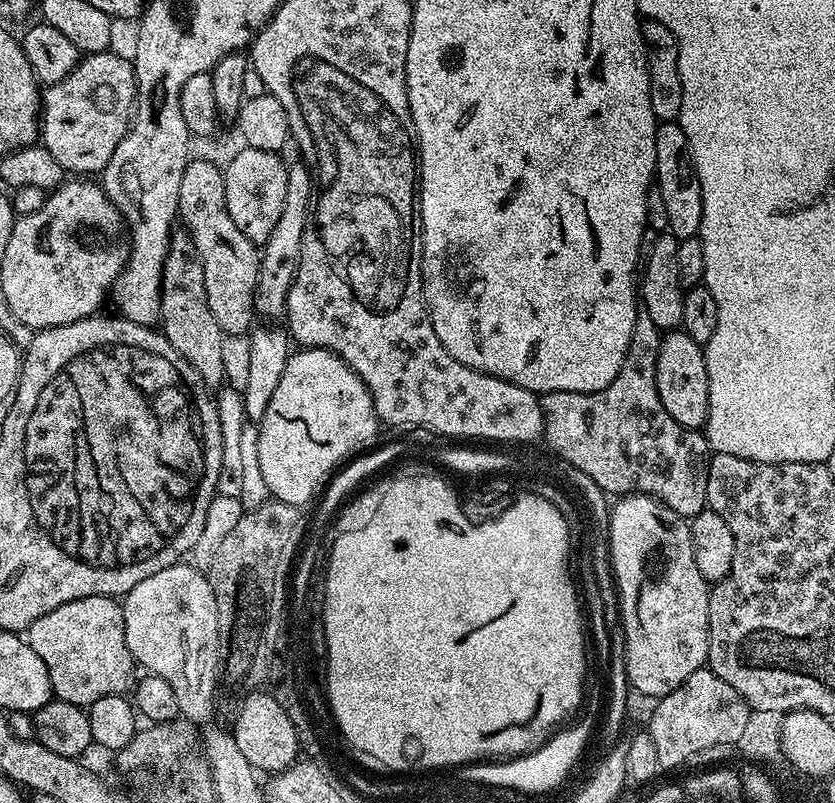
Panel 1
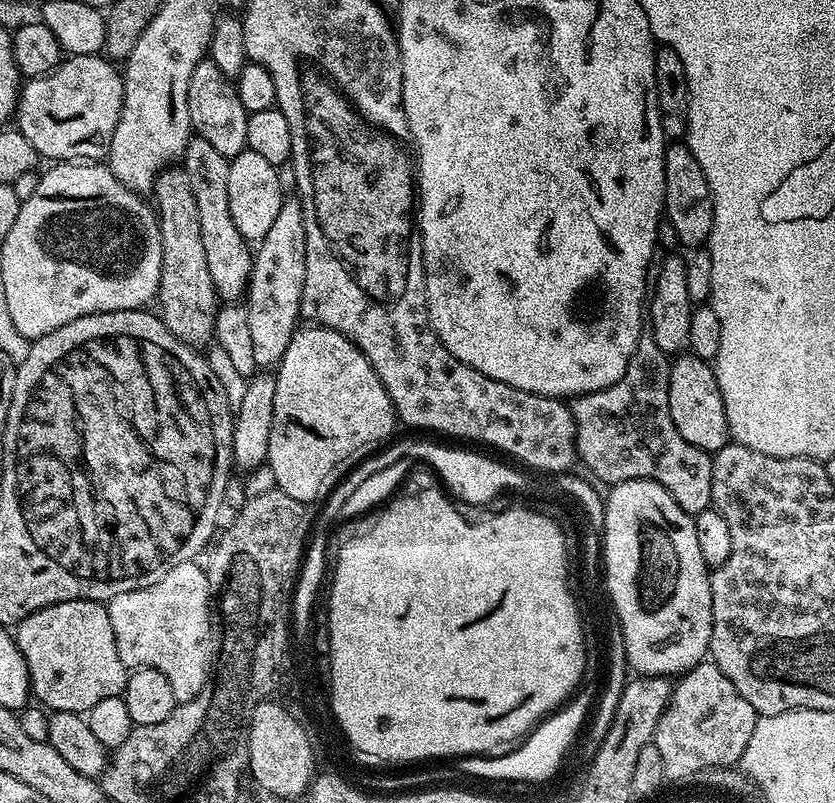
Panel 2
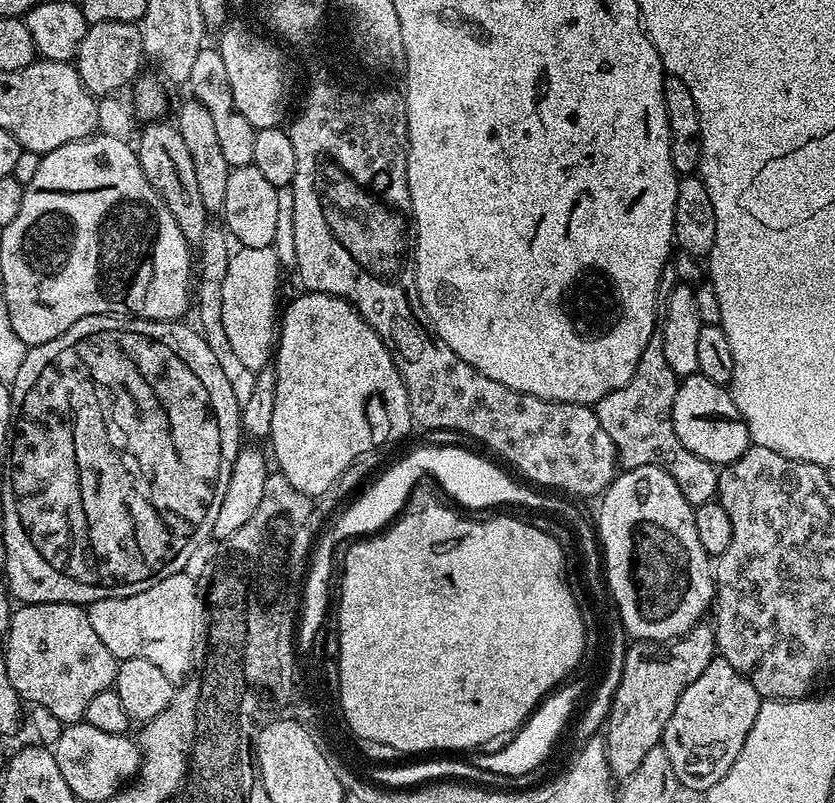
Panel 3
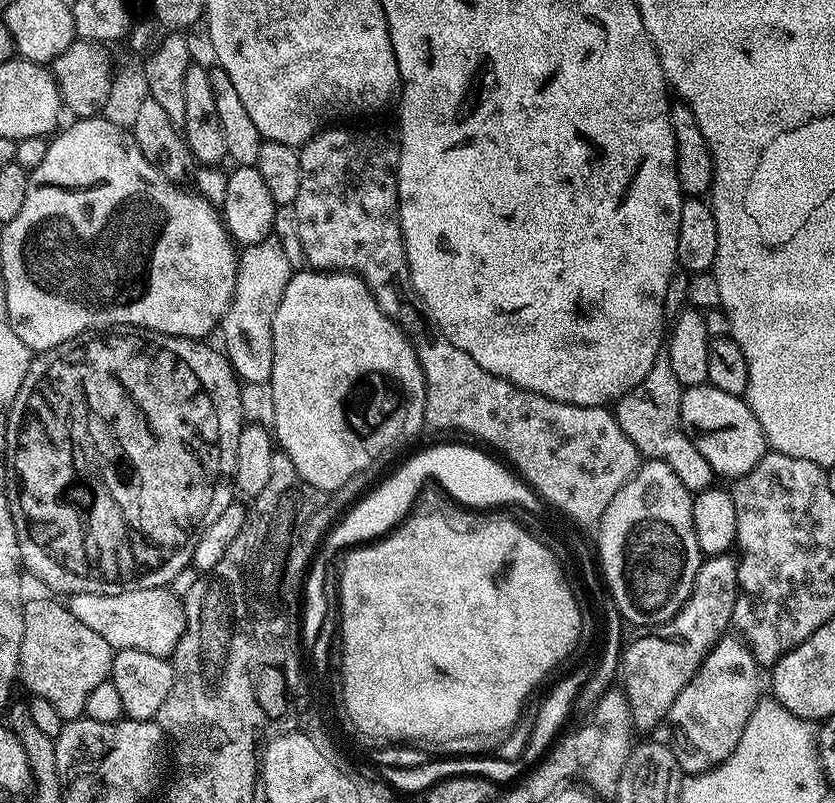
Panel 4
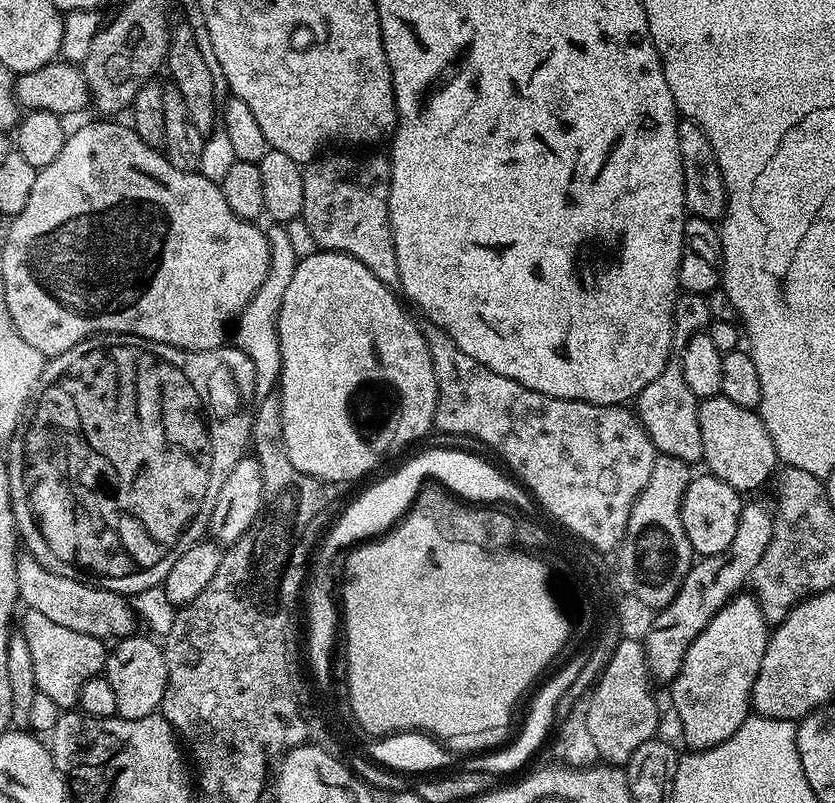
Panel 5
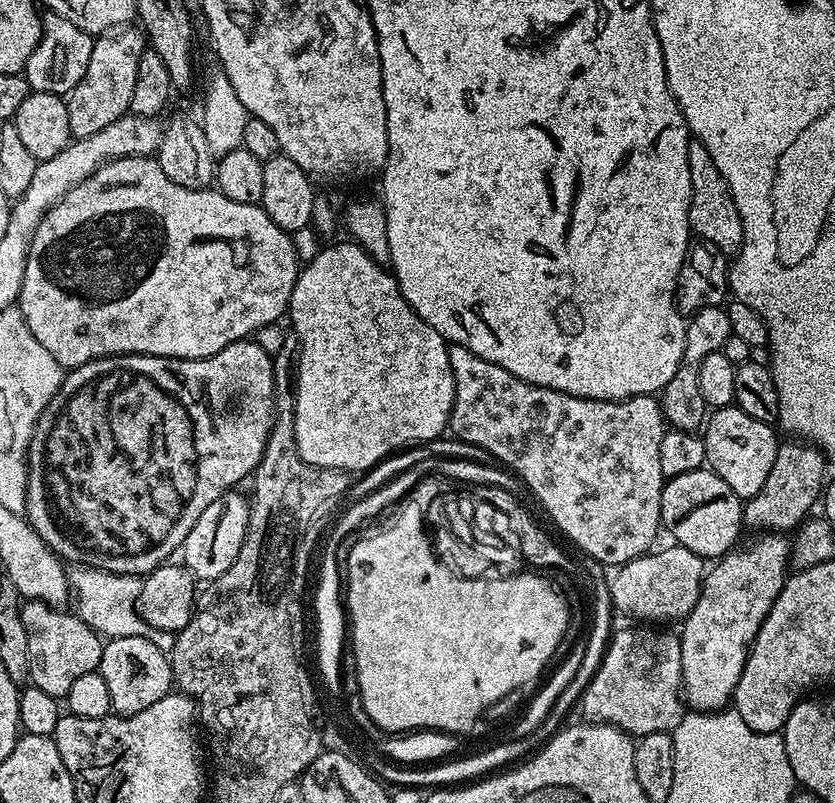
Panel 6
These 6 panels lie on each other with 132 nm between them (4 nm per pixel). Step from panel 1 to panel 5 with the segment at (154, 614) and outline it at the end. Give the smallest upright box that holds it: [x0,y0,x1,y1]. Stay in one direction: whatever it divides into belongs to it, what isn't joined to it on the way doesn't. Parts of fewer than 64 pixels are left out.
[16,554,138,638]

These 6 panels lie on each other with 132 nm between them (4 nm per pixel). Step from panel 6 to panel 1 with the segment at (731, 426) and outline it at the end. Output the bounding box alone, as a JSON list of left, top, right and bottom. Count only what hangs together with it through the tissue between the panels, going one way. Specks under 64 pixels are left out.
[656,330,708,430]

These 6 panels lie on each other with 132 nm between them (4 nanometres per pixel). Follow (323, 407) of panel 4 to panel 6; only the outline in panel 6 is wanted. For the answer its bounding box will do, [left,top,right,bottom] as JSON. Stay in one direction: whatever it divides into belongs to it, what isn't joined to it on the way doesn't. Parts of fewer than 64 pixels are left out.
[286,242,454,474]

